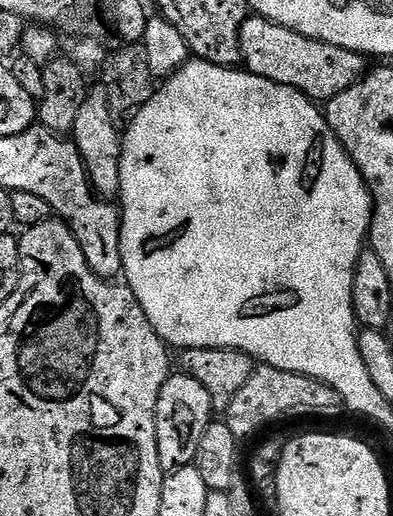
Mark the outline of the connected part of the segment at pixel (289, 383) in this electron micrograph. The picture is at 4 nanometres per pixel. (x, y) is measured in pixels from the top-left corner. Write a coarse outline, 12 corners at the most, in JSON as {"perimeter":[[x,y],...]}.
{"perimeter":[[260,365],[226,410],[241,439],[342,405],[325,381]]}

